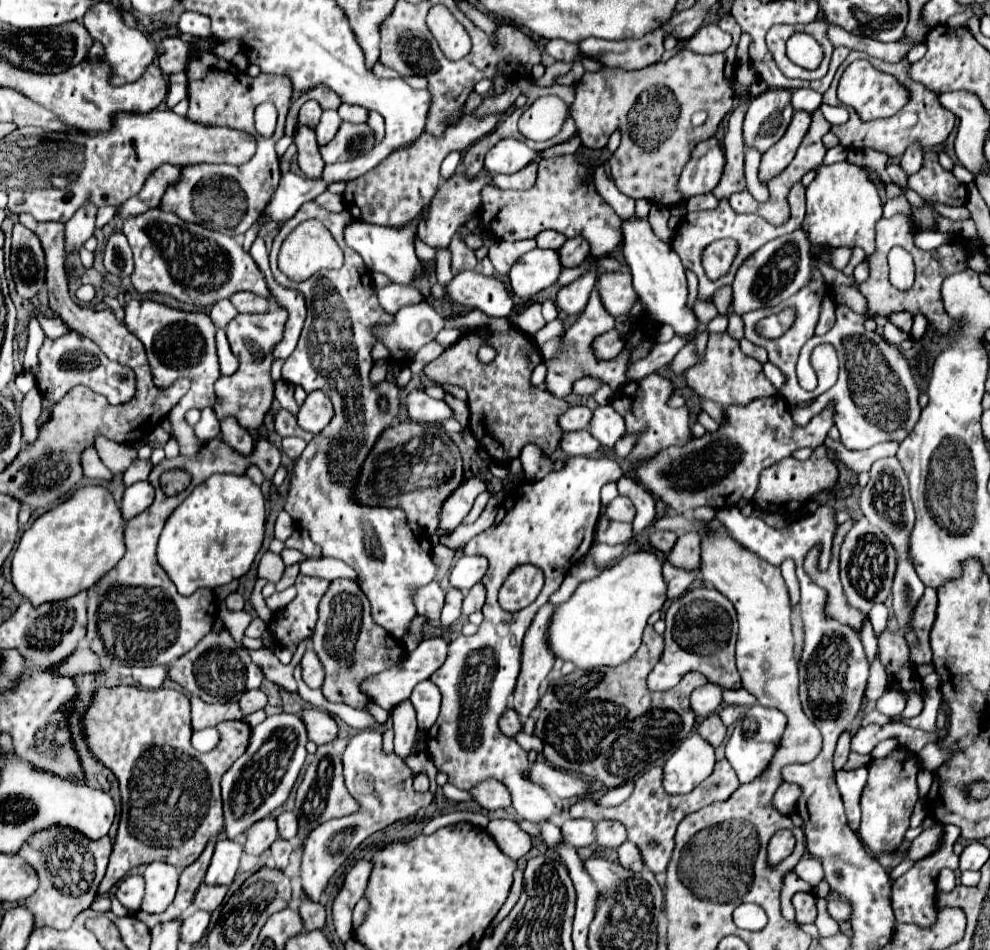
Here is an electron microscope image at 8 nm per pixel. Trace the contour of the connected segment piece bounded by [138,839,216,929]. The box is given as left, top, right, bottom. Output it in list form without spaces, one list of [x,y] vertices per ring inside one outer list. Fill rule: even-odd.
[[[212,839],[212,843],[208,843],[208,847],[202,851],[200,859],[196,859],[196,863],[188,865],[180,873],[180,887],[178,887],[174,903],[160,915],[150,915],[150,913],[140,911],[138,913],[140,921],[144,921],[152,929],[156,923],[164,923],[164,921],[172,921],[172,919],[180,917],[184,913],[184,909],[188,909],[192,905],[194,895],[196,895],[198,887],[202,885],[204,875],[208,871],[208,865],[210,865],[210,859],[212,859],[212,853],[214,853],[214,843],[216,843],[216,839]]]

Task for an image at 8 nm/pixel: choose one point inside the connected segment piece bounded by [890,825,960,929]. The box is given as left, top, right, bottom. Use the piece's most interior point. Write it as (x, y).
(913, 898)

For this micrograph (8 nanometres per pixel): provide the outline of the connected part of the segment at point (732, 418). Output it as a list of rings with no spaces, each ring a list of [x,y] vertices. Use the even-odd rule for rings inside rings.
[[[780,395],[754,399],[748,405],[730,405],[724,411],[724,423],[718,431],[706,431],[702,437],[692,437],[684,445],[666,447],[652,459],[636,463],[634,477],[680,515],[702,505],[718,511],[736,507],[742,499],[752,501],[764,469],[792,457],[796,449],[824,445],[828,431],[834,427],[834,415],[836,407],[828,403],[806,427],[798,427],[792,421],[790,405]]]

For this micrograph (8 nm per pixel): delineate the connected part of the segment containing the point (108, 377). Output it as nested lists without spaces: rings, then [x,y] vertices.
[[[70,331],[58,339],[44,339],[38,353],[38,371],[34,377],[38,391],[50,403],[58,403],[74,385],[86,385],[92,391],[104,395],[110,403],[128,403],[136,393],[136,377],[128,375],[126,371],[128,367],[110,361],[94,341]]]

